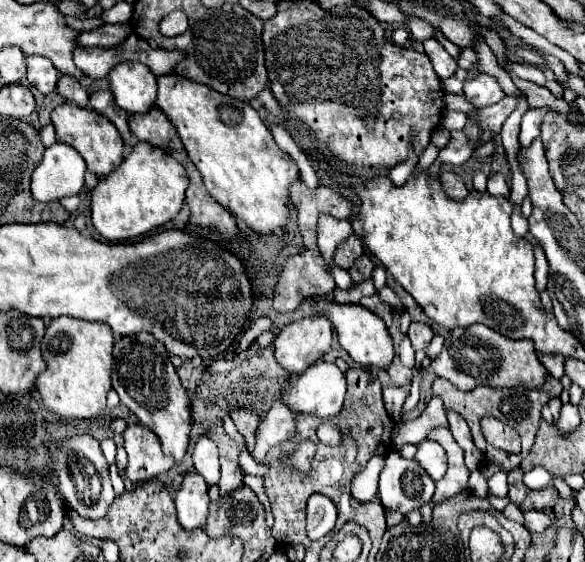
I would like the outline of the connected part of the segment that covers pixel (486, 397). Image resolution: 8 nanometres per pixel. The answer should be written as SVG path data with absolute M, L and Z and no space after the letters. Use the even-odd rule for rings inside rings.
M546 376L546 382L540 388L534 388L534 390L528 390L528 388L500 388L498 390L498 388L492 388L492 386L476 386L470 392L460 392L456 386L448 384L448 380L442 380L442 378L436 378L434 384L432 384L432 394L440 396L444 400L444 408L458 412L468 422L468 426L472 430L474 444L484 454L484 460L490 462L490 464L500 466L504 472L514 470L528 456L528 452L530 452L530 448L534 444L536 432L538 432L538 424L542 420L540 410L550 398L560 396L560 392L562 392L562 382L558 378L554 378L554 376ZM484 414L492 414L492 416L500 418L504 424L518 430L520 440L522 440L522 452L520 454L508 454L508 452L496 450L490 444L486 444L486 440L482 436L482 430L480 430L480 424L478 424L480 416L484 416Z

